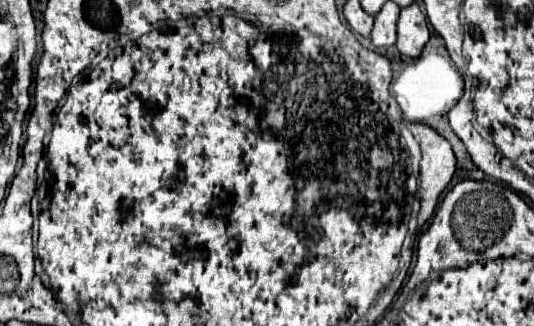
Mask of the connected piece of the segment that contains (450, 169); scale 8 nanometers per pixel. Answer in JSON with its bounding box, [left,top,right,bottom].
[412,123,456,225]

